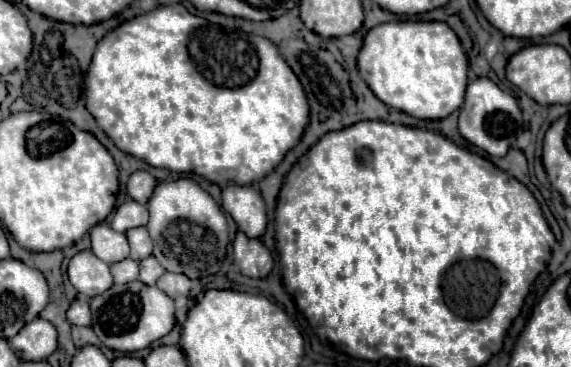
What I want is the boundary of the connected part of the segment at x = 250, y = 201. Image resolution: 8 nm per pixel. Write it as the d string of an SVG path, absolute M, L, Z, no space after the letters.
M228 184L222 188L222 208L236 220L246 236L260 238L266 228L266 204L252 186Z

